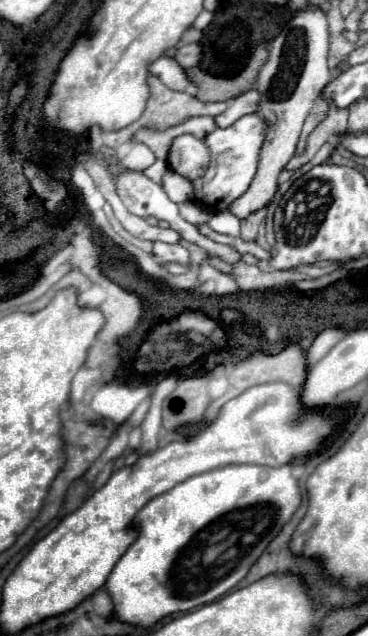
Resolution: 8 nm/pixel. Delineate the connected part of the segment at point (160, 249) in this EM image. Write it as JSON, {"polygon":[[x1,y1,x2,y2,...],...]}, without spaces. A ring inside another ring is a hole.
{"polygon":[[154,242,154,250,152,250,154,258,160,264,166,262,176,262,176,264,188,264,190,262,190,252,180,246,180,244,164,244,164,242]]}

